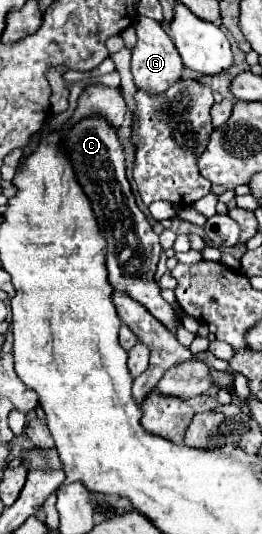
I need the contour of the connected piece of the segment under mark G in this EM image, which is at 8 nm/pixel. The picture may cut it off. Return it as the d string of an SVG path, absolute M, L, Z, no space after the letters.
M136 16L134 26L138 34L138 44L132 50L134 84L136 88L142 88L144 92L164 92L166 88L170 88L170 84L180 80L180 72L184 68L178 56L178 50L174 48L170 36L160 30L160 24L156 24L156 20L150 20L146 16Z

